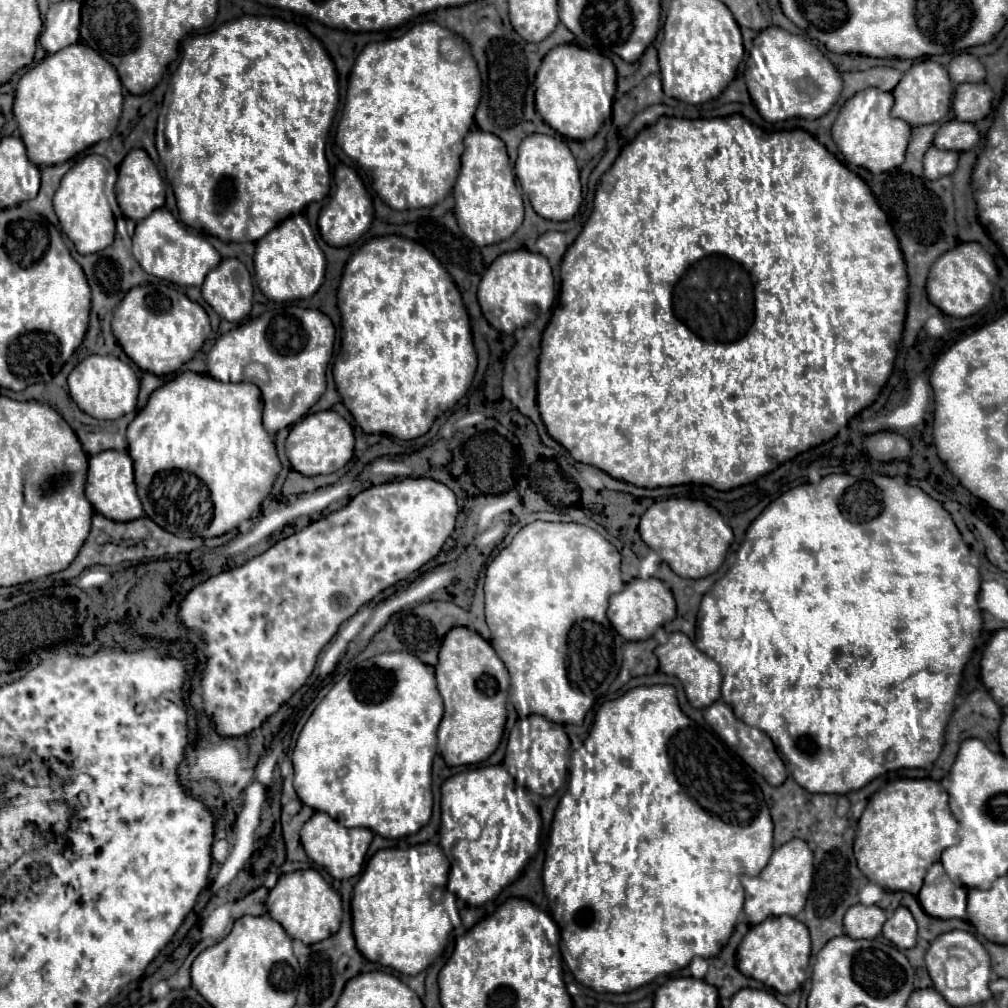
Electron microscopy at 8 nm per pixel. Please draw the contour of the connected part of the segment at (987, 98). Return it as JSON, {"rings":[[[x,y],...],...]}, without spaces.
{"rings":[[[962,84],[954,92],[954,116],[962,122],[976,122],[990,114],[994,92],[988,84]]]}

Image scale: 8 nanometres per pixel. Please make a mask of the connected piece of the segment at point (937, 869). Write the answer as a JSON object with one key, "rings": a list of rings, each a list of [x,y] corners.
{"rings":[[[936,862],[924,878],[918,900],[926,914],[934,918],[965,918],[968,889],[952,882],[942,864]]]}

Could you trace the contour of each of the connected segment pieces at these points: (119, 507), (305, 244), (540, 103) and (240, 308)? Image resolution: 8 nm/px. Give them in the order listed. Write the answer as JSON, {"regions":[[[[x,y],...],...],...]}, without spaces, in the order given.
{"regions":[[[[104,450],[96,456],[90,456],[90,470],[86,480],[86,496],[92,502],[94,510],[116,522],[130,522],[134,518],[142,518],[144,510],[140,498],[136,494],[134,484],[134,462],[126,452]]],[[[304,214],[290,216],[272,228],[262,240],[256,242],[254,254],[254,268],[256,268],[256,284],[264,292],[266,298],[276,302],[310,298],[324,280],[326,258],[324,252],[318,248],[311,226]]],[[[576,44],[554,46],[536,72],[536,110],[558,134],[572,140],[592,138],[612,114],[616,68],[610,58]]],[[[222,260],[220,266],[206,276],[202,298],[220,318],[240,322],[252,308],[252,276],[240,260]]]]}

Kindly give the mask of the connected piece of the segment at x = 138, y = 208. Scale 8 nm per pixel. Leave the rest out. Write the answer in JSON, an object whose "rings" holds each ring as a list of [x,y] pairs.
{"rings":[[[130,150],[118,168],[116,198],[126,218],[142,220],[164,206],[164,182],[144,150]]]}

